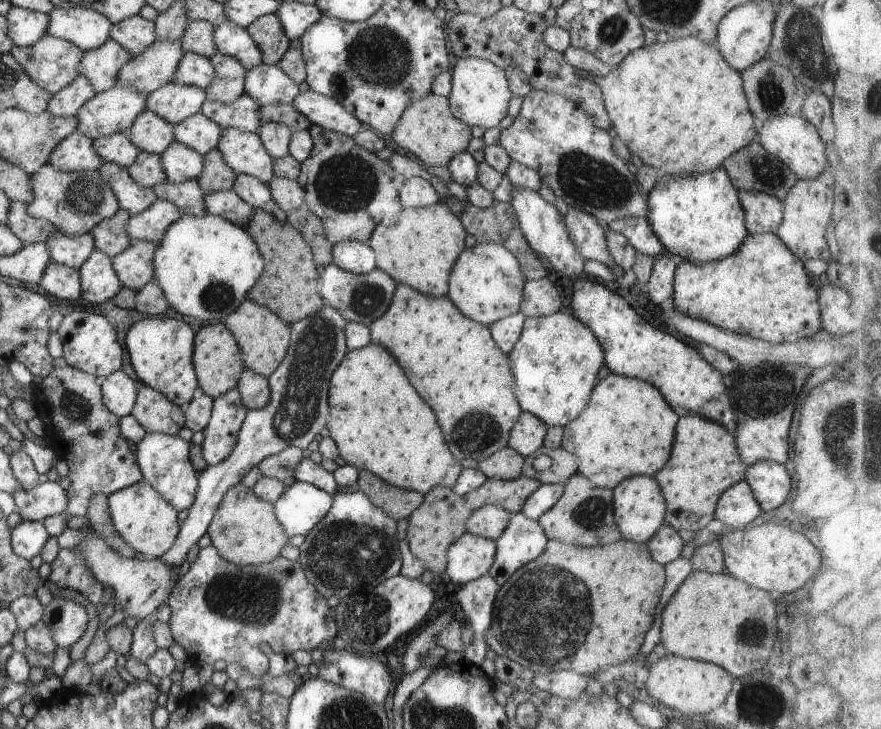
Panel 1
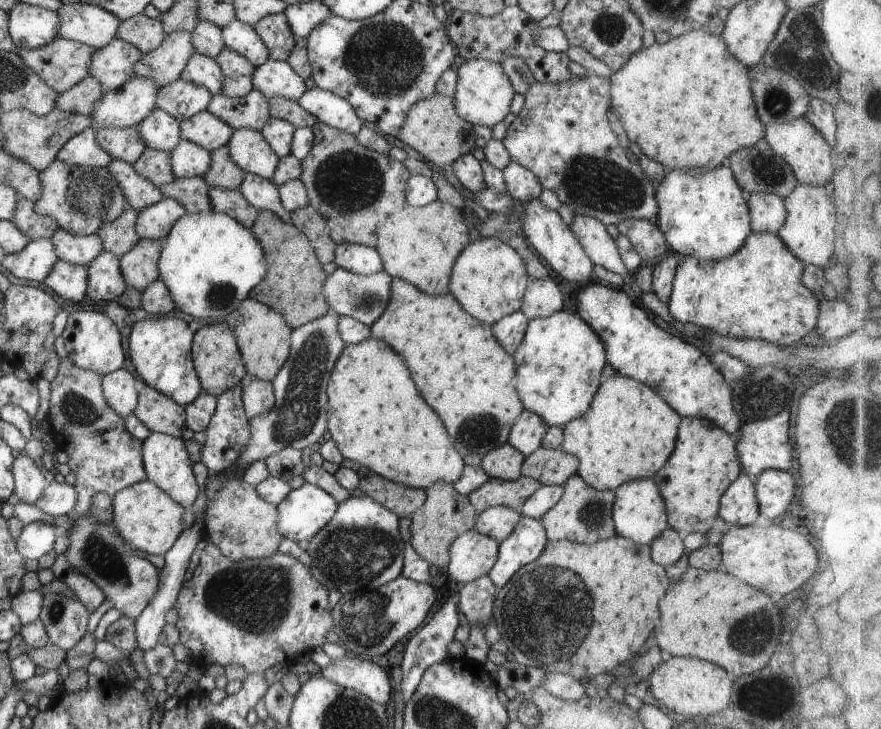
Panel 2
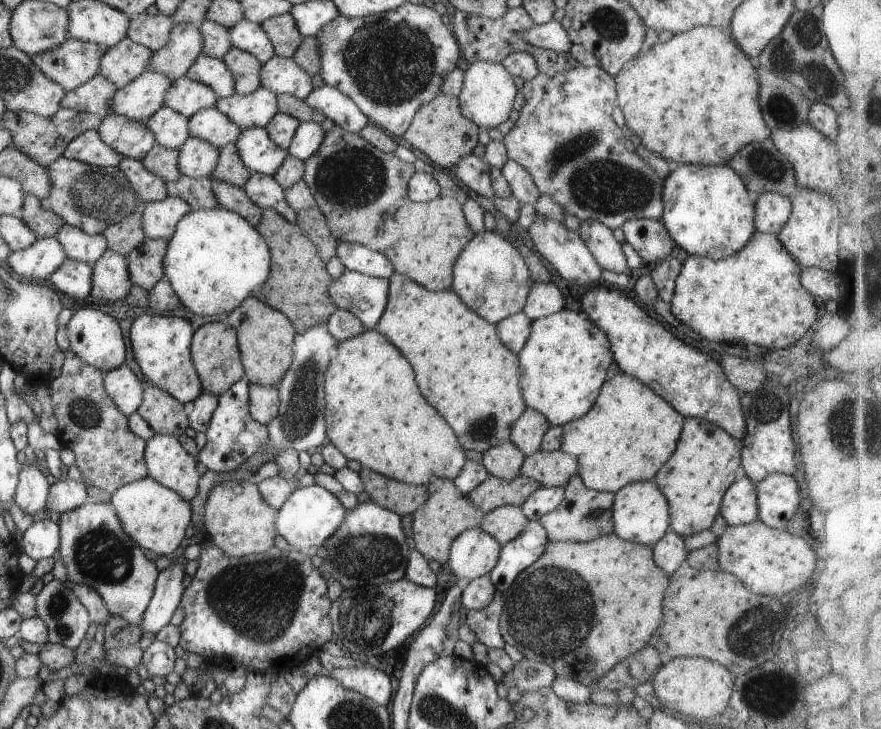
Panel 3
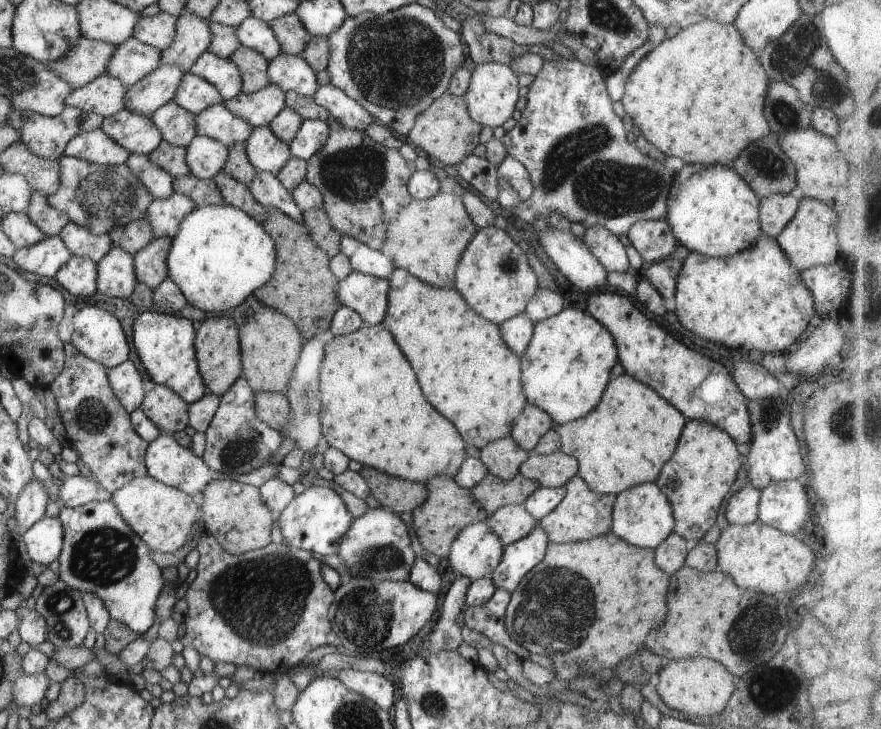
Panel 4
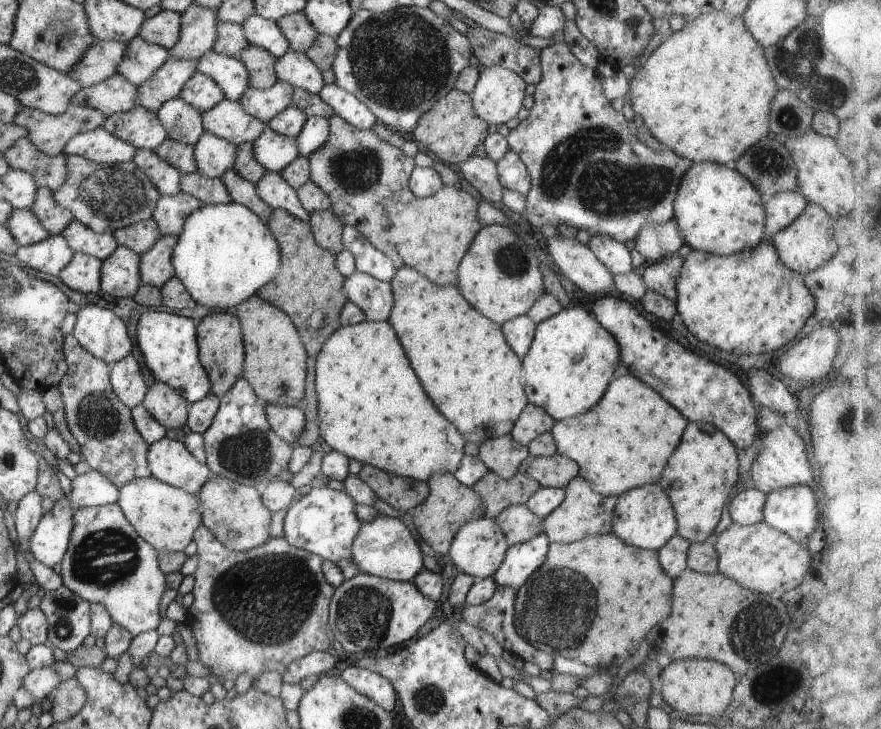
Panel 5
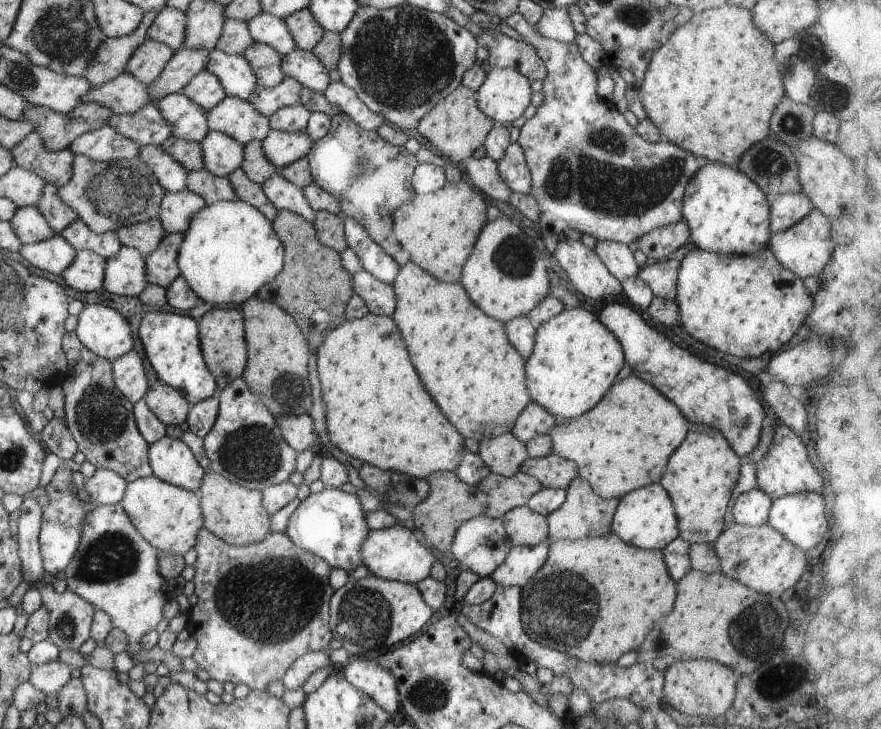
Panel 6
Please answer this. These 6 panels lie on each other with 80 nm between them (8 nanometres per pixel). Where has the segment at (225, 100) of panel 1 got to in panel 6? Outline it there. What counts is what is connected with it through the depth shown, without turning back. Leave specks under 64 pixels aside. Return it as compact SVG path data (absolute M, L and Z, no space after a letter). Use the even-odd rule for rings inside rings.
M254 41L242 56L251 64L257 84L261 87L270 88L284 80L281 69L283 56L271 46Z

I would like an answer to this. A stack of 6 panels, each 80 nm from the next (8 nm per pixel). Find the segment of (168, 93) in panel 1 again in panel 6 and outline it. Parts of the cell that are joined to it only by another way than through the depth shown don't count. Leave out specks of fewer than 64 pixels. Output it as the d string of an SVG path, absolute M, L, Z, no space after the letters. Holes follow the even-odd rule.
M206 70L196 73L181 93L206 110L214 108L227 95L216 76Z

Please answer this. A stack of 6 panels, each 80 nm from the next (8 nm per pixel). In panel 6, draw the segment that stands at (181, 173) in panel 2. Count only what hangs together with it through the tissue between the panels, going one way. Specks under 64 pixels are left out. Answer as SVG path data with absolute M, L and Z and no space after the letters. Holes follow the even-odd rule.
M218 131L209 133L199 142L204 170L217 177L227 177L242 166L244 147L228 135Z

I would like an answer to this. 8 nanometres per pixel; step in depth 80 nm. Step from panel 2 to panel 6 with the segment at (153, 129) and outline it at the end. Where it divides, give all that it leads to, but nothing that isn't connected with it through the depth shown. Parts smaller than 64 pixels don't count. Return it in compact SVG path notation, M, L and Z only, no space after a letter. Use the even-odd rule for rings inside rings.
M172 93L156 105L177 139L199 143L209 133L207 110L180 93Z

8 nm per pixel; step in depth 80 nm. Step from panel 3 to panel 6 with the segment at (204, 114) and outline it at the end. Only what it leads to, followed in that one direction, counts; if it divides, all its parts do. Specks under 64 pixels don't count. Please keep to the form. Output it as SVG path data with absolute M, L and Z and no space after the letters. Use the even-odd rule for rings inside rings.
M226 95L214 108L207 110L207 125L210 131L228 135L241 145L253 140L261 141L272 130L270 119L262 116L248 101Z

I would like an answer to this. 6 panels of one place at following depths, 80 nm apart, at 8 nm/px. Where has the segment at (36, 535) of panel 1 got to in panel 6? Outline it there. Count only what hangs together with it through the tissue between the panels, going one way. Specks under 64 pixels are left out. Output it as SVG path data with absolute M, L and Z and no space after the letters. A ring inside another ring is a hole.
M61 465L52 476L50 483L46 485L45 491L45 494L50 498L50 502L48 502L48 506L43 507L43 517L39 532L39 549L45 572L54 576L60 570L64 570L73 559L79 547L83 520L90 512L90 507L70 492L68 484L73 482L71 471L71 469Z

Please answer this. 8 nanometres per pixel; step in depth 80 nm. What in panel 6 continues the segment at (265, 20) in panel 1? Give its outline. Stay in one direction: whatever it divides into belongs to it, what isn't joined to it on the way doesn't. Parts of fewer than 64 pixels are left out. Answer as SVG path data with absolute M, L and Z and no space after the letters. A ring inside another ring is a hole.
M308 9L289 14L285 19L288 30L295 40L296 49L311 51L324 34L324 29L314 20Z

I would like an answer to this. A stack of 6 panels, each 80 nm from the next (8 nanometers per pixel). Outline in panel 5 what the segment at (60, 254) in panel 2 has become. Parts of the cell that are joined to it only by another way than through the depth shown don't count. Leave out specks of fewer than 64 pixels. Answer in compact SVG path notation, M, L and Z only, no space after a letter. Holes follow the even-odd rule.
M76 219L68 224L61 235L75 253L84 253L101 261L108 258L118 246L112 233L96 234Z

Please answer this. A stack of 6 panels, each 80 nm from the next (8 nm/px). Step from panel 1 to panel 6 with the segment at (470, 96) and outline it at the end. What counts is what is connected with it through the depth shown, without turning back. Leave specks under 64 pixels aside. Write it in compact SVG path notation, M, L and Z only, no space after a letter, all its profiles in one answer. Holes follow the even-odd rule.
M488 69L484 82L477 90L479 109L494 122L511 124L524 114L532 96L531 81L516 69Z

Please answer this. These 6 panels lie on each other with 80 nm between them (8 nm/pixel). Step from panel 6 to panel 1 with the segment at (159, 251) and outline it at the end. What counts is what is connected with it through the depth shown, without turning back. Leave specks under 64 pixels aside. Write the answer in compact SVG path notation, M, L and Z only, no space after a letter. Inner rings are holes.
M132 239L128 248L111 257L123 287L138 292L153 279L153 256L156 249L157 246L153 242Z

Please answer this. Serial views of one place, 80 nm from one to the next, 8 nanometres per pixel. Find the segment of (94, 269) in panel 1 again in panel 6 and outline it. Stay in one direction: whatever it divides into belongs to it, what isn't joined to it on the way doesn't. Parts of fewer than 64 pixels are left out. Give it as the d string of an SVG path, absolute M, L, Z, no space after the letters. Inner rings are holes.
M120 247L120 250L107 260L103 289L112 295L137 297L148 284L145 259L135 248Z

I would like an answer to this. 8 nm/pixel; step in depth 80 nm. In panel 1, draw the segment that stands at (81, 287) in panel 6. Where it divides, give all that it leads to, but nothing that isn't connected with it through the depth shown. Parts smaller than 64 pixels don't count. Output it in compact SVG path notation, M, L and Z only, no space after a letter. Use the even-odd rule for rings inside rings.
M52 261L44 271L38 286L42 292L56 296L58 300L78 300L81 293L80 275L78 269Z

